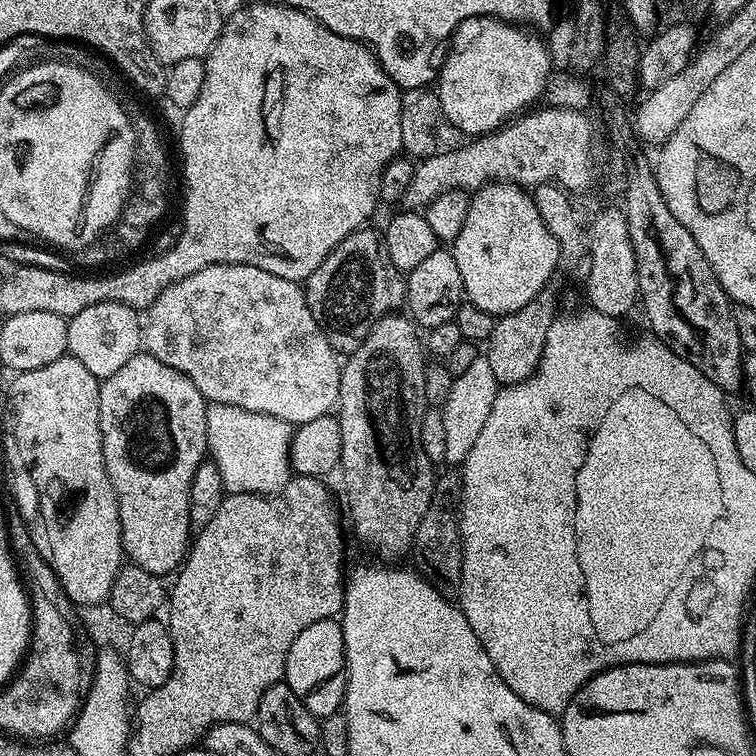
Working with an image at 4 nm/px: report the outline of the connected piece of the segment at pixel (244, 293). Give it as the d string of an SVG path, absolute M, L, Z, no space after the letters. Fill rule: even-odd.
M215 264L206 266L206 270L198 270L198 274L190 274L178 282L174 282L146 310L146 319L142 324L142 344L148 355L158 358L158 362L166 362L166 366L174 366L203 394L205 401L214 404L229 404L242 410L270 414L274 418L282 418L286 423L299 426L309 424L314 418L329 415L337 407L340 399L340 369L341 357L335 348L330 346L326 334L316 324L316 319L310 314L308 299L304 296L303 287L295 280L278 278L278 274L270 274L258 266L245 264Z

